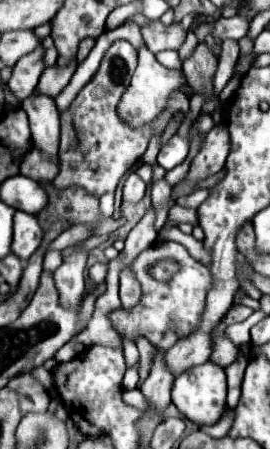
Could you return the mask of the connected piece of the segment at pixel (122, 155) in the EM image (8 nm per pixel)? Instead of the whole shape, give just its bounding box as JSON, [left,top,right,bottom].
[52,41,188,199]

